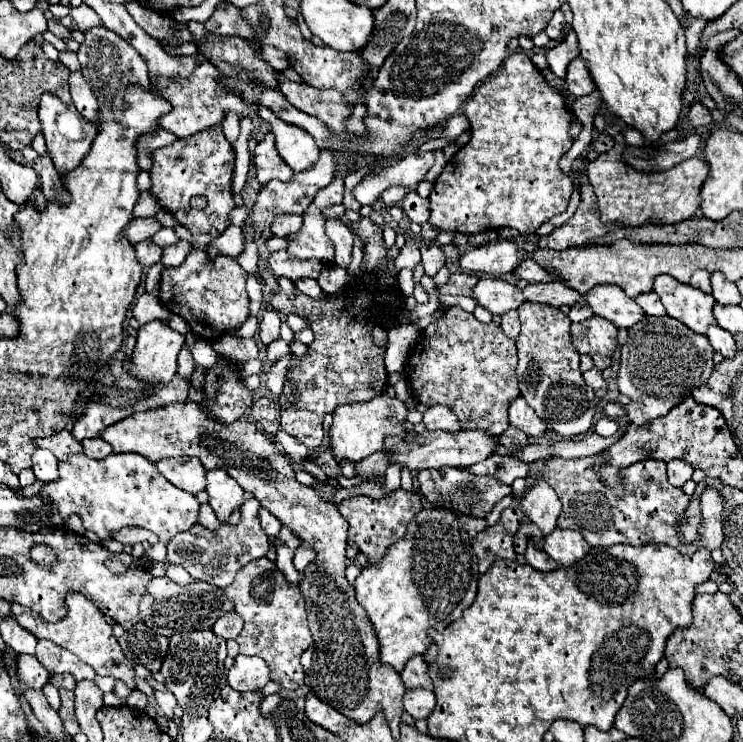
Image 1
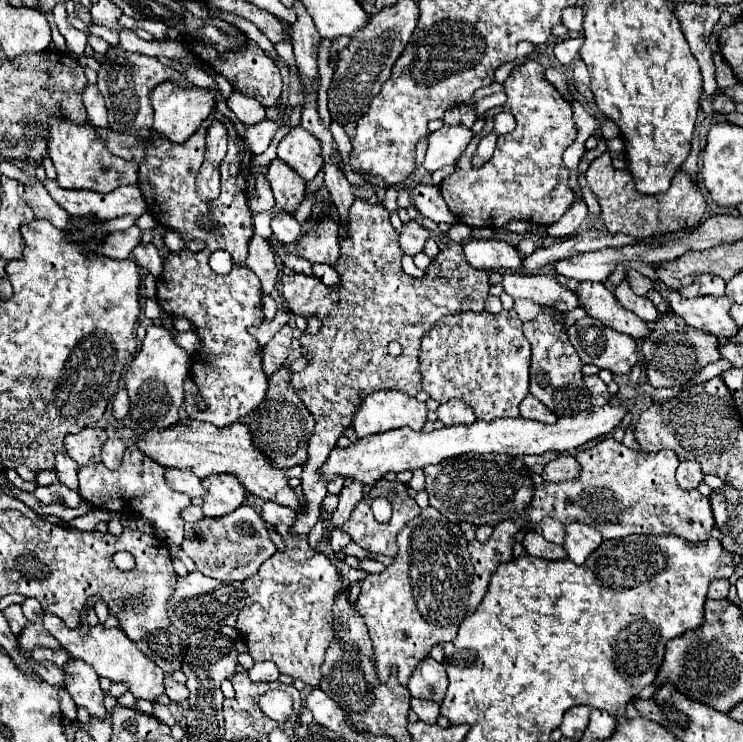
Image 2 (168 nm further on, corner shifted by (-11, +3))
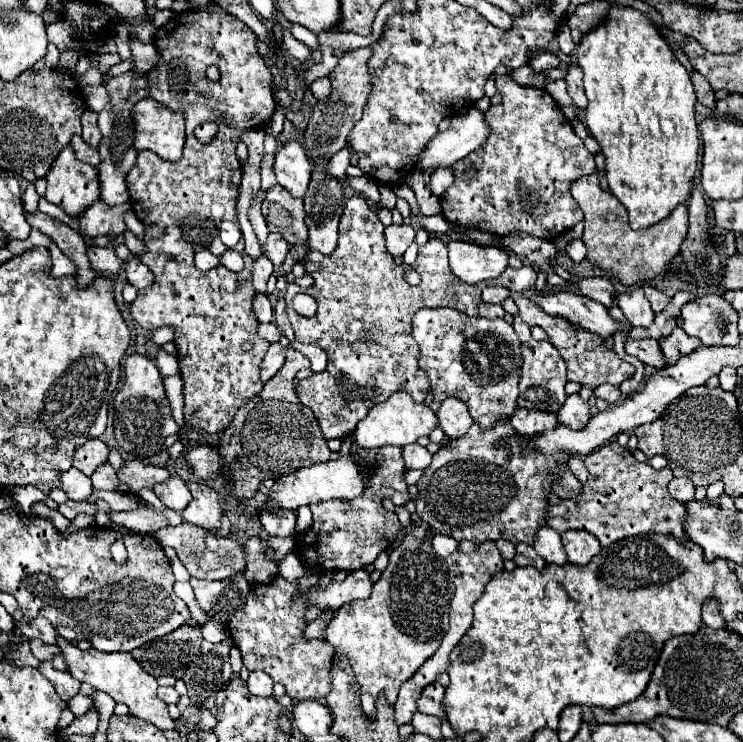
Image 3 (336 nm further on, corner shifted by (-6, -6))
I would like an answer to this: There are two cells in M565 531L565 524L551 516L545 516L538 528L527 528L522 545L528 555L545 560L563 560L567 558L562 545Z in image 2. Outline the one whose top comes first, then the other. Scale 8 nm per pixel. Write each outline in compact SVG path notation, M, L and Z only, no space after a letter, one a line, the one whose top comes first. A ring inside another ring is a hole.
M545 516L538 528L545 540L554 542L555 545L562 545L566 531L565 524L551 516Z
M527 528L527 534L522 542L528 555L545 560L563 560L567 558L563 545L555 545L543 538L539 528Z

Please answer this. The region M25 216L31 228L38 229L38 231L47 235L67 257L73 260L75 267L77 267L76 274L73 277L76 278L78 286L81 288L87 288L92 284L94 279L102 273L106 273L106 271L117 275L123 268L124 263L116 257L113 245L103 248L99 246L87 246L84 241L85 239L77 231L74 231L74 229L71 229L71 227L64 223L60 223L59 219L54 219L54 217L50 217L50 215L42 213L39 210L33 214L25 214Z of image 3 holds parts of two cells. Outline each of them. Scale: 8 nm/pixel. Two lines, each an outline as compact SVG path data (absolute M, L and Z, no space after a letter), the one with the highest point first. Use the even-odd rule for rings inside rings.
M39 210L33 214L25 214L25 216L31 228L38 229L47 235L67 257L73 260L75 267L77 267L73 277L76 278L78 286L87 288L94 279L99 277L99 273L91 270L85 239L77 231L64 223L60 223L59 219L54 219L54 217Z
M87 246L87 258L90 260L91 270L99 273L118 274L124 266L122 260L116 257L114 246Z

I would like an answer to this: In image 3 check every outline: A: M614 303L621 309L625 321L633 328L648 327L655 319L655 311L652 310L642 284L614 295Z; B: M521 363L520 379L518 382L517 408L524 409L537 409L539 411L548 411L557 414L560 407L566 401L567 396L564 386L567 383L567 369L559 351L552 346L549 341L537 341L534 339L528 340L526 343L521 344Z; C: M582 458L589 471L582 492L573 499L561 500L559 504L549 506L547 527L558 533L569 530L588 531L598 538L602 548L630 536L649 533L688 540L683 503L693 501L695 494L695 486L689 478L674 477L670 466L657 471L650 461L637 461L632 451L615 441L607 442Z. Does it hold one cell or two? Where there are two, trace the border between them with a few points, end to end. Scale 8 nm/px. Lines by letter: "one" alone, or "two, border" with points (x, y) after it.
A: one
B: one
C: two, border (673, 476), (667, 483), (667, 490), (682, 504)

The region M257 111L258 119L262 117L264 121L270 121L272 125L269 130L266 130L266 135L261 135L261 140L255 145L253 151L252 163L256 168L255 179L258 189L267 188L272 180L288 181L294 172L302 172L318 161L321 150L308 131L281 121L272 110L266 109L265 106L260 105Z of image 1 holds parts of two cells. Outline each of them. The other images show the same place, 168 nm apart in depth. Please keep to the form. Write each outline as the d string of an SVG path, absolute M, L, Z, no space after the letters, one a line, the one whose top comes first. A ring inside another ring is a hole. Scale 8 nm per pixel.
M260 105L258 119L270 121L276 151L288 168L295 173L302 172L318 161L321 150L308 131L281 121L272 110Z
M266 130L266 135L261 135L261 140L255 145L252 163L255 169L255 179L258 189L267 188L272 180L282 182L290 180L295 171L288 168L282 157L277 153L273 141L273 133Z

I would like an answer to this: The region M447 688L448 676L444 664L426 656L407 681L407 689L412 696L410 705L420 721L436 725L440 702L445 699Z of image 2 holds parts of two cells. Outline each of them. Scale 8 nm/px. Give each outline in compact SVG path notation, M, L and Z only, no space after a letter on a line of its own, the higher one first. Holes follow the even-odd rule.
M426 656L415 667L407 681L407 689L412 697L432 702L443 702L448 688L448 676L444 664Z
M411 697L410 705L420 721L436 725L436 720L440 716L440 703Z

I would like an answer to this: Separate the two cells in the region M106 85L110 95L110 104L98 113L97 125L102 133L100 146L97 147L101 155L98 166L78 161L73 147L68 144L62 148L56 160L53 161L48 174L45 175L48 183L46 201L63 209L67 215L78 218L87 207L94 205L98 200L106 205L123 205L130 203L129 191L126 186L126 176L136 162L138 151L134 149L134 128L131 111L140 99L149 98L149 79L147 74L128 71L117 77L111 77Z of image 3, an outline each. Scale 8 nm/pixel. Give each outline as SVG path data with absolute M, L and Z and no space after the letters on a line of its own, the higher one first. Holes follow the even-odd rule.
M128 71L117 77L111 77L106 85L110 95L110 104L98 113L97 125L102 133L100 146L97 147L101 155L101 163L95 166L98 170L100 184L100 201L106 205L123 205L130 203L129 191L126 186L126 176L136 162L138 151L134 149L134 128L131 111L140 99L149 98L149 79L147 74Z
M68 144L66 148L62 148L61 153L48 170L48 174L45 175L48 185L44 197L49 203L63 209L70 217L78 218L83 211L86 211L87 207L100 200L101 190L98 175L95 166L78 161L74 155L73 147Z

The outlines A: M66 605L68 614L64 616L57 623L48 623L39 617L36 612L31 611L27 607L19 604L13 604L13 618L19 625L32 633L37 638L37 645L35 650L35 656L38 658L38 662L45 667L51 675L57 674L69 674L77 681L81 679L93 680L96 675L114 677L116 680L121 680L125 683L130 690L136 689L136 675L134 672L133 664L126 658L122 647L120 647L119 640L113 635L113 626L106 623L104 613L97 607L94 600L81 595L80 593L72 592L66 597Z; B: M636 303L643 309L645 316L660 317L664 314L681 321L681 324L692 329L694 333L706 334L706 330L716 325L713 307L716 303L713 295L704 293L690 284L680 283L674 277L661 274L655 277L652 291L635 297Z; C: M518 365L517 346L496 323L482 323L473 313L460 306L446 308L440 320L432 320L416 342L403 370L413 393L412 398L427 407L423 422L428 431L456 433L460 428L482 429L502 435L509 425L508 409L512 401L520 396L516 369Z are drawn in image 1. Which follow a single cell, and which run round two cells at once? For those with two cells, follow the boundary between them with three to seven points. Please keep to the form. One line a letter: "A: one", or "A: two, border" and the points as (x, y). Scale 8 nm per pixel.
A: two, border (37, 640), (46, 639), (63, 646), (73, 652), (97, 674)
B: two, border (651, 291), (659, 298), (665, 313)
C: two, border (427, 407), (434, 404), (447, 406), (457, 416), (461, 427)

